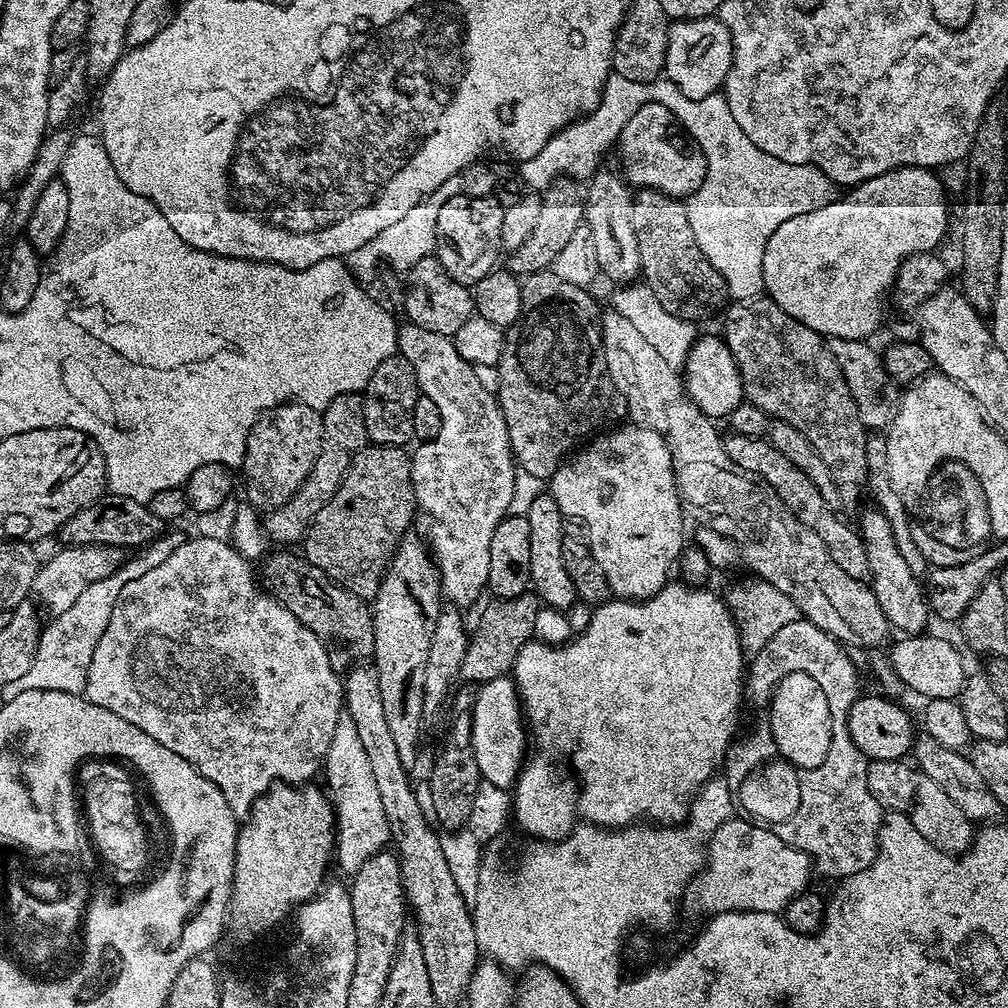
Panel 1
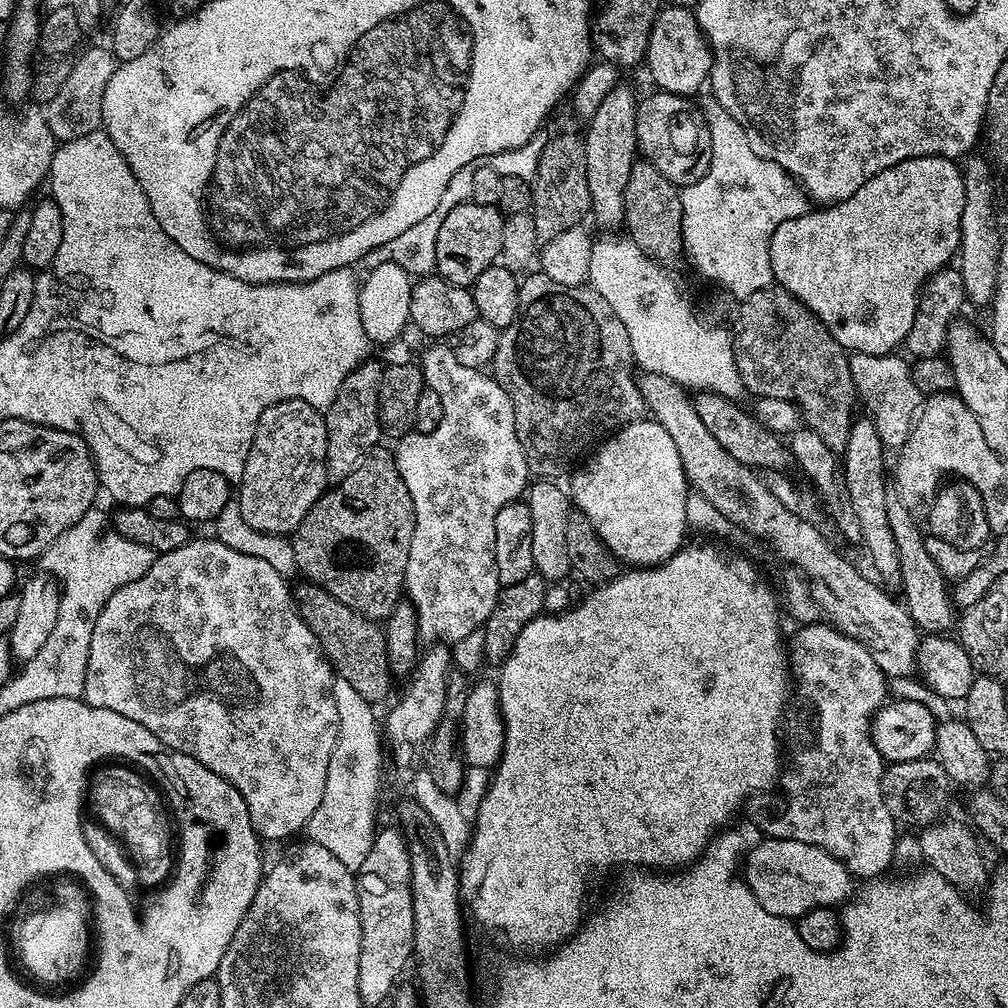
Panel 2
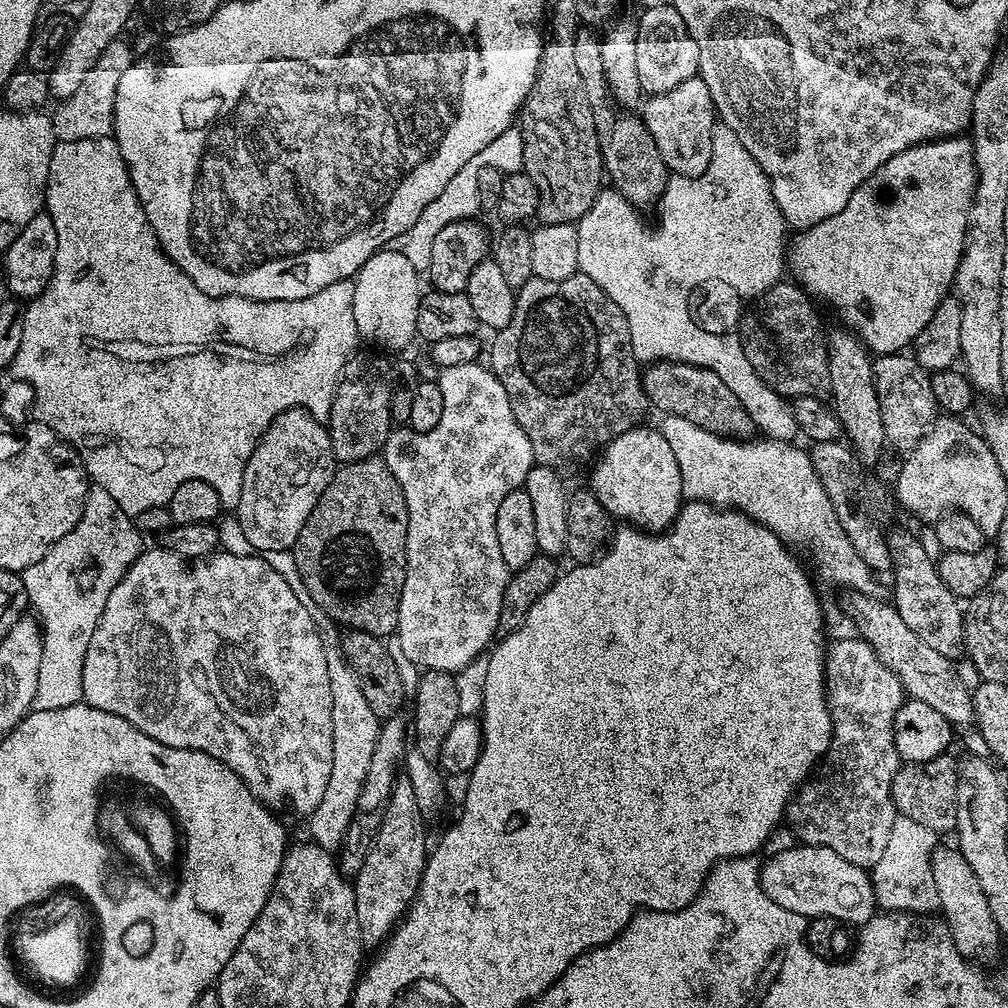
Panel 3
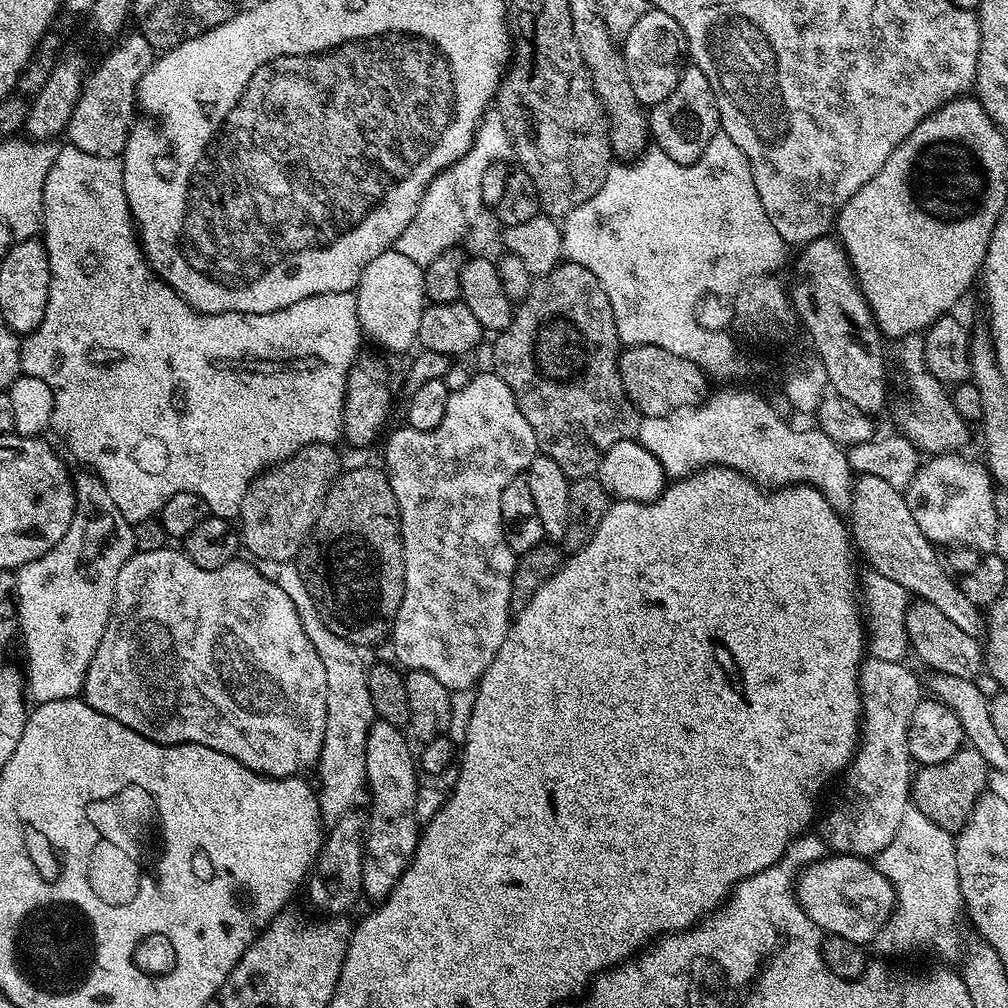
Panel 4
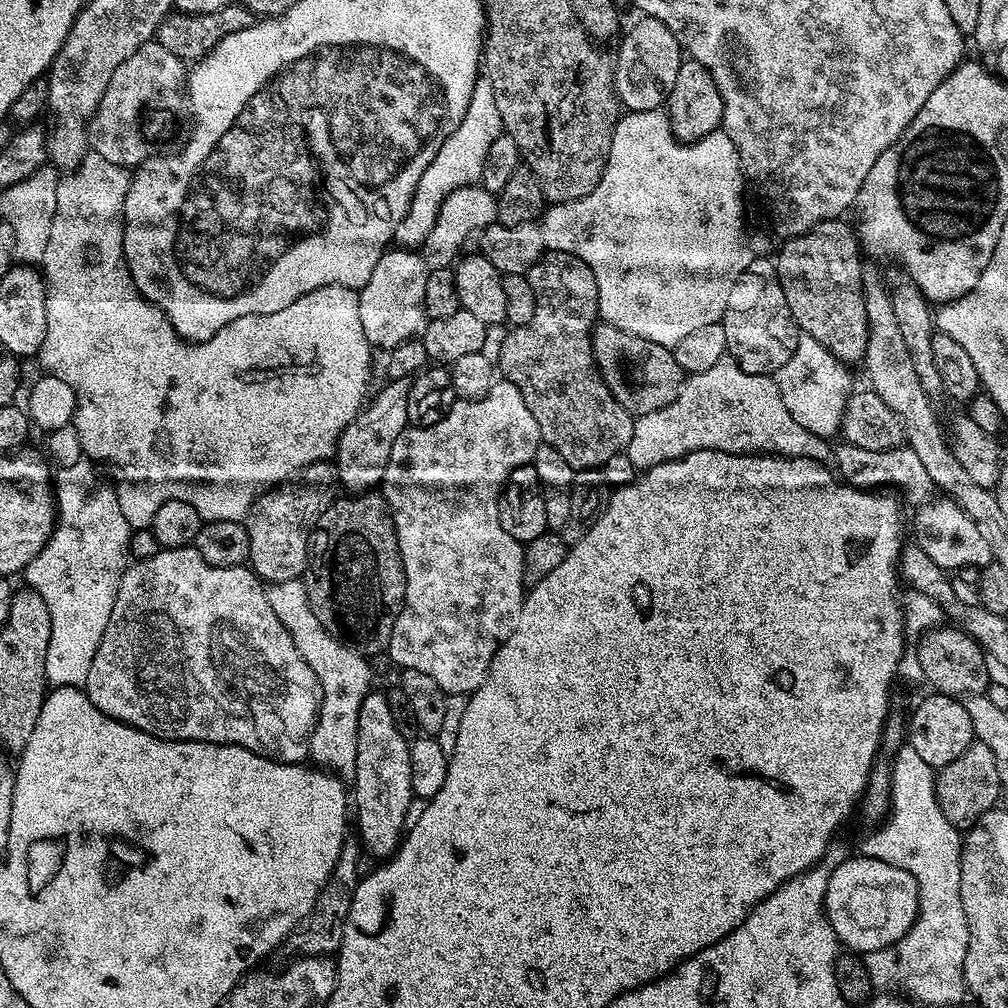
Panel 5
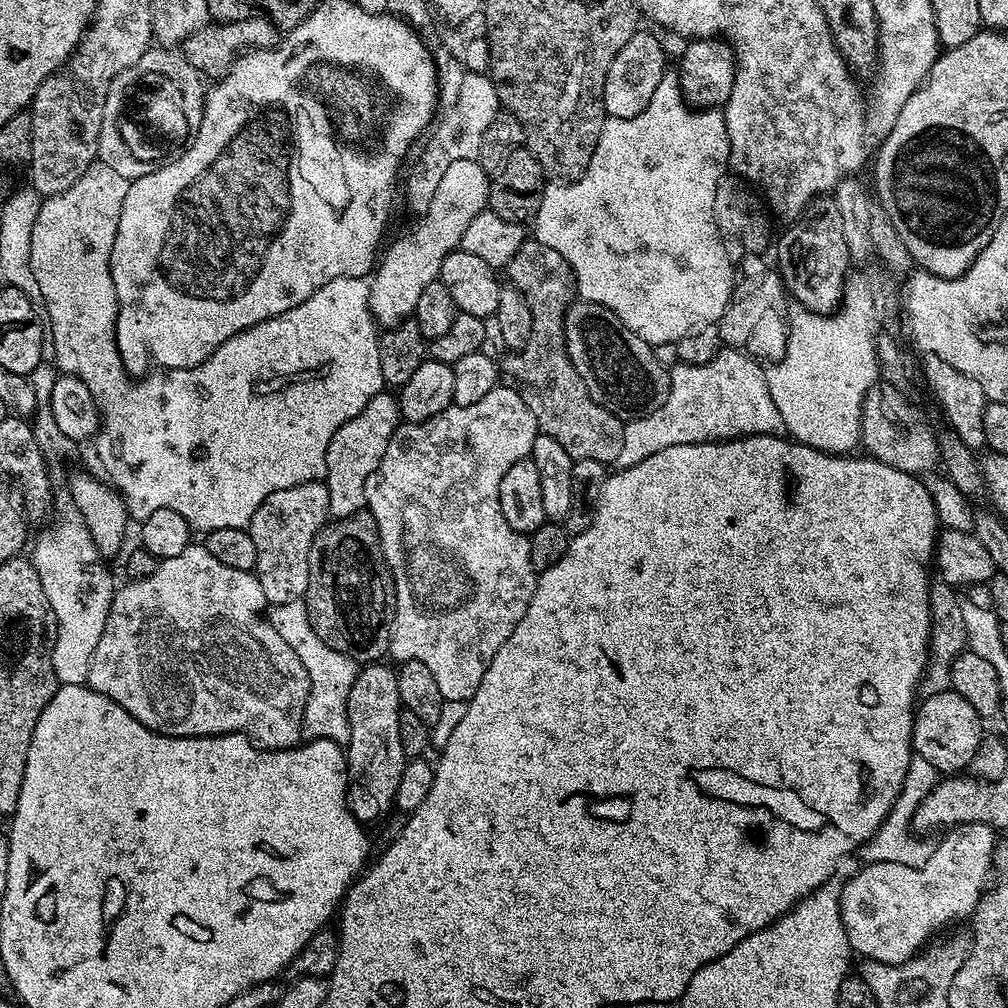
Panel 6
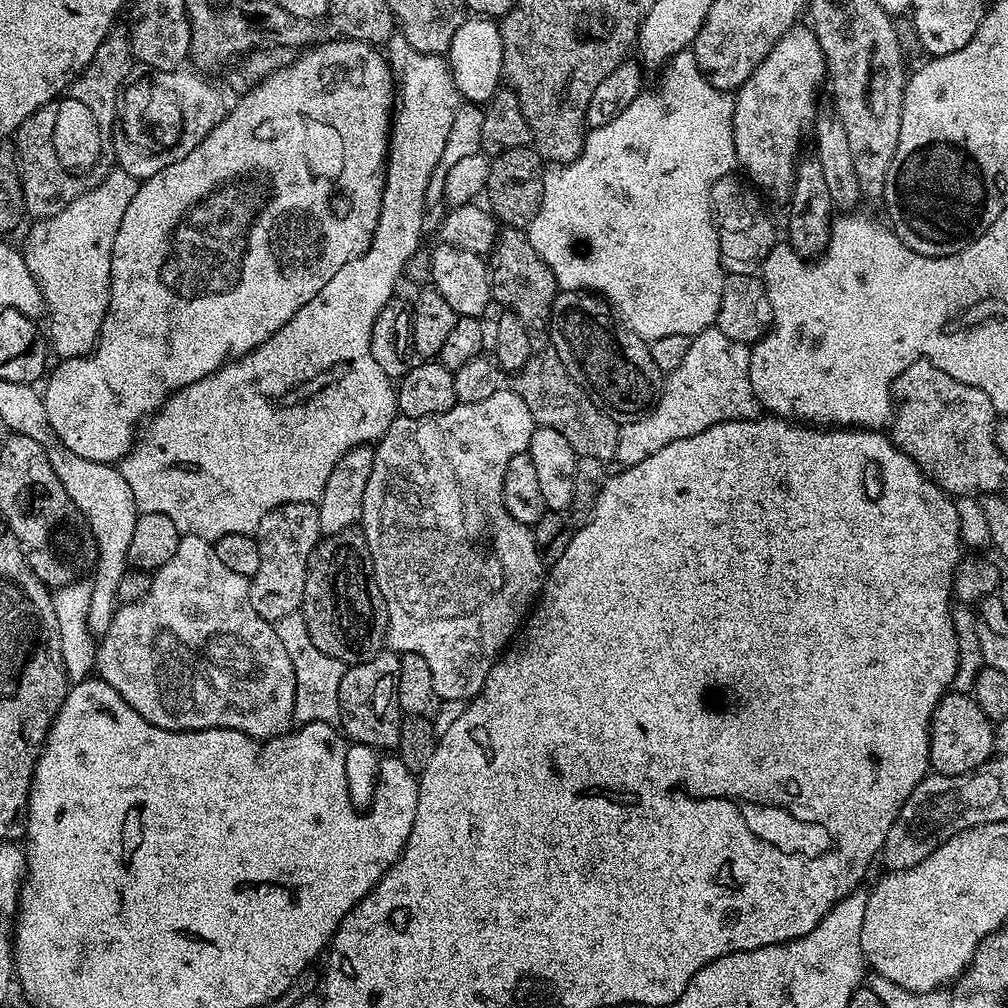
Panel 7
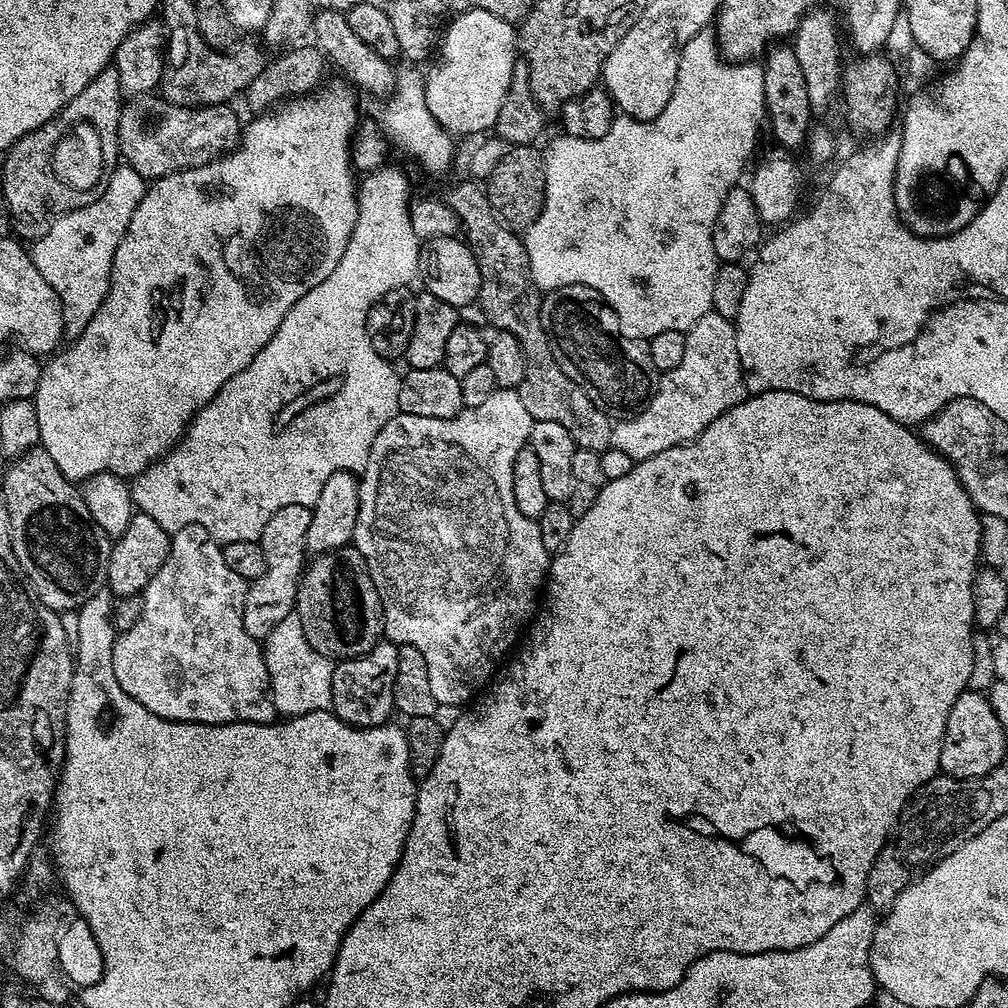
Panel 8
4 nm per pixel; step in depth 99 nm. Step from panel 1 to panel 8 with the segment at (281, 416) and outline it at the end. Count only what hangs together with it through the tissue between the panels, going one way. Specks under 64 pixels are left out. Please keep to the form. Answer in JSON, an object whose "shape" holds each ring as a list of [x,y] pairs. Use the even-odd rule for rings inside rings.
{"shape":[[[285,504],[272,513],[265,523],[262,548],[267,553],[266,567],[257,580],[251,581],[250,587],[242,596],[242,623],[251,636],[267,637],[282,618],[293,615],[296,607],[296,587],[300,584],[302,569],[306,564],[303,542],[309,515],[309,509],[305,505]]]}

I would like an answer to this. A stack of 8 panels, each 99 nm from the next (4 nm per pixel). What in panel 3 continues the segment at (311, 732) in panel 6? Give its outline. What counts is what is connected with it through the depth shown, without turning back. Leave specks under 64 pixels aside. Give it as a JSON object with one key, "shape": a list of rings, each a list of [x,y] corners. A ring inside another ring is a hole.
{"shape":[[[266,550],[263,552],[265,562],[274,566],[282,578],[290,585],[290,590],[298,594],[298,602],[310,610],[314,626],[322,638],[322,646],[326,650],[326,670],[330,674],[330,698],[334,701],[332,711],[332,737],[334,738],[334,767],[330,770],[330,782],[326,782],[326,794],[322,794],[322,802],[318,802],[318,810],[314,810],[310,823],[316,827],[315,843],[323,848],[336,850],[344,843],[344,835],[352,821],[352,815],[358,802],[358,794],[362,790],[362,782],[366,782],[366,770],[370,770],[370,758],[374,754],[376,739],[382,727],[381,717],[370,710],[366,702],[366,694],[362,694],[362,686],[352,673],[344,651],[340,649],[341,629],[335,620],[329,618],[323,608],[310,598],[306,586],[302,586],[302,574],[298,574],[298,562],[294,562],[289,550]]]}

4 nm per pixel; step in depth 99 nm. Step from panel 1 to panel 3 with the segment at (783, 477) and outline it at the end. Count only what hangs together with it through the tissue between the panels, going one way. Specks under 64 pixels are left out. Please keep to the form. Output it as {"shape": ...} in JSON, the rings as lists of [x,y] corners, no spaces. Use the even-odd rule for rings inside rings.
{"shape":[[[657,360],[643,369],[642,381],[649,405],[660,414],[681,416],[694,422],[694,426],[702,426],[702,430],[729,438],[748,438],[757,431],[737,395],[712,370],[678,361]]]}

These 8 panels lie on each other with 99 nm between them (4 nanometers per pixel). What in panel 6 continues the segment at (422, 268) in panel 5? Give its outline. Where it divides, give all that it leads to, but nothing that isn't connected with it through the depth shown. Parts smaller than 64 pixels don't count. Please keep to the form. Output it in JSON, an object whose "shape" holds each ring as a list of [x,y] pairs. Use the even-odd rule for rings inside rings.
{"shape":[[[476,159],[452,162],[446,168],[418,228],[400,237],[388,250],[386,248],[373,273],[369,283],[370,306],[373,320],[379,327],[386,330],[396,327],[415,313],[419,295],[430,282],[439,279],[442,262],[459,247],[470,222],[487,209],[490,184],[490,177]]]}

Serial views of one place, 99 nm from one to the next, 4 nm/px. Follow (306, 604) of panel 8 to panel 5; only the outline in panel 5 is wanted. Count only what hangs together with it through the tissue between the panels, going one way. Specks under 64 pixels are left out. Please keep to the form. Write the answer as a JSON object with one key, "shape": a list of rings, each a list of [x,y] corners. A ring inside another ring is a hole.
{"shape":[[[369,490],[359,494],[345,495],[345,500],[333,499],[316,521],[310,537],[308,567],[302,577],[310,610],[322,622],[322,626],[338,642],[372,658],[375,652],[383,653],[392,637],[392,627],[404,605],[406,578],[402,558],[398,550],[396,527],[392,511],[379,491]]]}

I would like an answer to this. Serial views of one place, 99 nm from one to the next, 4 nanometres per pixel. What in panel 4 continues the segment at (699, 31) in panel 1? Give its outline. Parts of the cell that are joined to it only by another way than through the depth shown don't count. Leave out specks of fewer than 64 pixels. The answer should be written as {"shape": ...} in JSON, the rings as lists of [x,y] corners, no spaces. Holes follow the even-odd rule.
{"shape":[[[657,8],[642,14],[630,34],[623,36],[622,51],[630,86],[634,86],[634,94],[640,104],[651,106],[662,102],[662,98],[666,98],[666,94],[678,86],[680,73],[686,64],[686,45],[682,26],[678,26],[670,14],[662,14],[662,10]]]}

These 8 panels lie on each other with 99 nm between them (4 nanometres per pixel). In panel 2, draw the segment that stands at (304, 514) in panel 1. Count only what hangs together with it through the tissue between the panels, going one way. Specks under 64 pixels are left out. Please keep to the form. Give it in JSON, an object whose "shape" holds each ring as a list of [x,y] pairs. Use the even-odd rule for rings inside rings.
{"shape":[[[369,358],[359,364],[338,386],[338,394],[334,394],[334,402],[324,412],[326,422],[326,462],[328,463],[329,481],[335,482],[346,478],[354,466],[369,450],[381,443],[382,429],[378,414],[378,386],[380,385],[381,365],[376,365],[375,359]]]}

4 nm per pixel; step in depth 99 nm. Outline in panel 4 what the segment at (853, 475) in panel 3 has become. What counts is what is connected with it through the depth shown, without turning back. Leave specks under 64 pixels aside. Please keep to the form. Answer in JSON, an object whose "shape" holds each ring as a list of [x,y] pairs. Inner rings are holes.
{"shape":[[[857,475],[852,482],[851,512],[850,535],[855,551],[862,557],[863,563],[864,560],[868,563],[867,567],[871,571],[898,582],[898,586],[902,586],[913,597],[938,606],[938,610],[942,610],[942,614],[946,614],[946,618],[950,618],[950,622],[954,622],[954,626],[958,626],[958,630],[962,630],[962,634],[970,634],[977,638],[983,637],[984,616],[981,609],[974,602],[970,602],[970,598],[966,598],[966,594],[962,594],[959,583],[950,575],[942,556],[936,553],[939,552],[937,545],[930,543],[926,534],[922,534],[922,530],[918,530],[918,522],[914,522],[914,518],[910,514],[910,506],[906,506],[904,495],[900,490],[890,486],[890,483],[883,478]]]}

